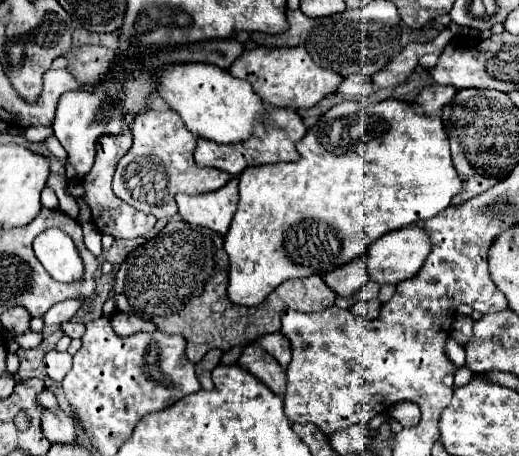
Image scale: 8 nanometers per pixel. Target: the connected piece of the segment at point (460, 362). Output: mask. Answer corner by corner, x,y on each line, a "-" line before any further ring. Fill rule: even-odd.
450,338
450,340
446,342
446,354
448,354
448,358
450,358
458,368
464,366
464,358
466,358
466,354
464,354
464,346
458,344
454,338

